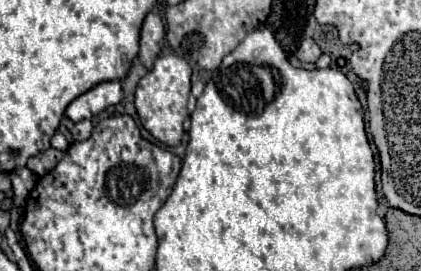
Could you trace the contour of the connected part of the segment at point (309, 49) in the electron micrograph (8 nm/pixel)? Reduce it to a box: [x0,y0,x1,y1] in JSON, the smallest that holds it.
[296,39,322,63]

